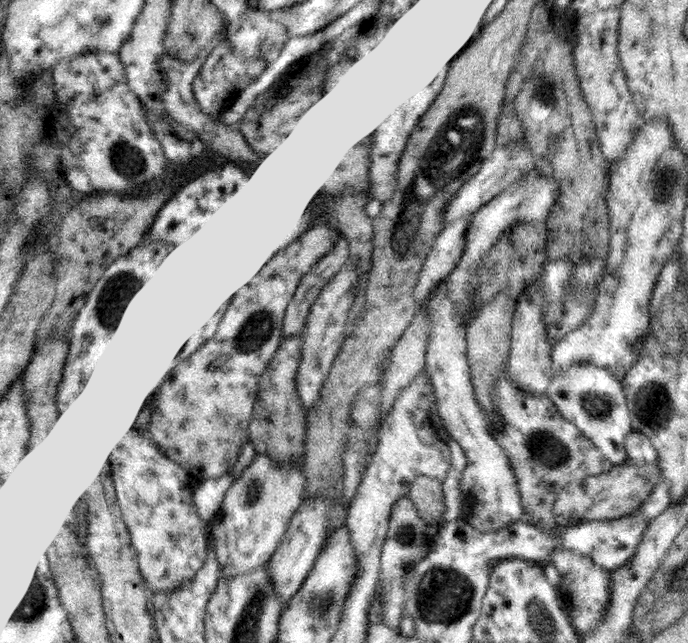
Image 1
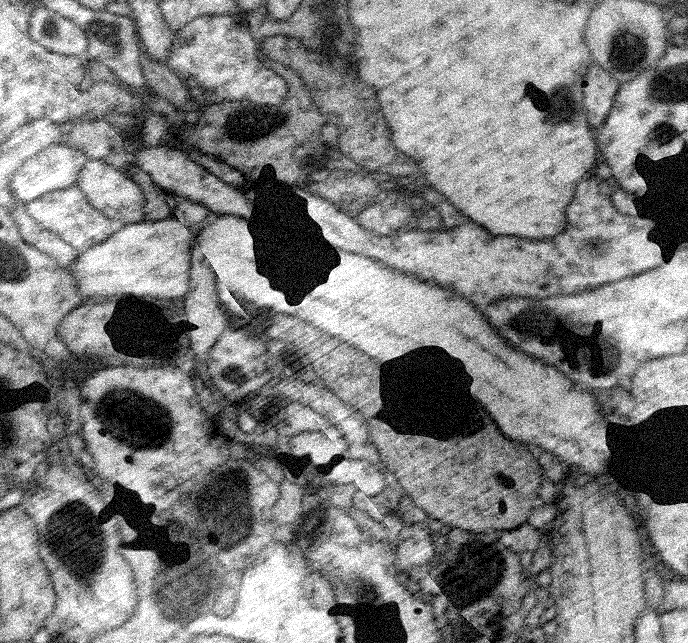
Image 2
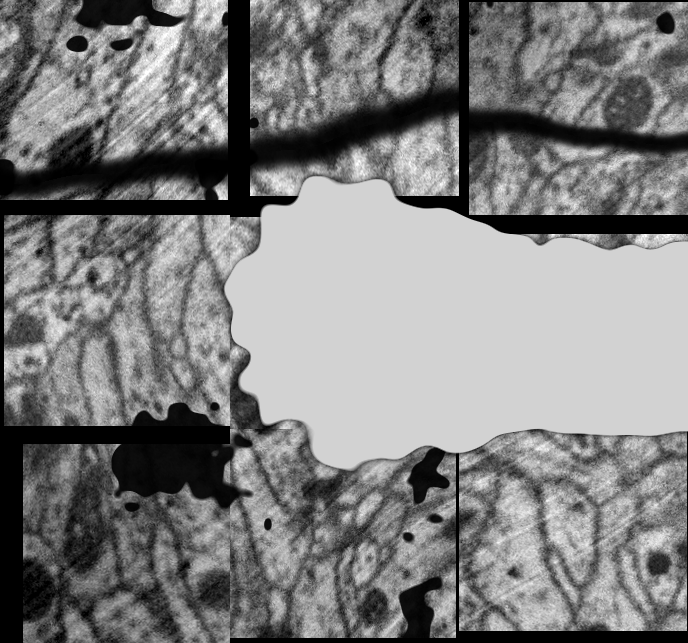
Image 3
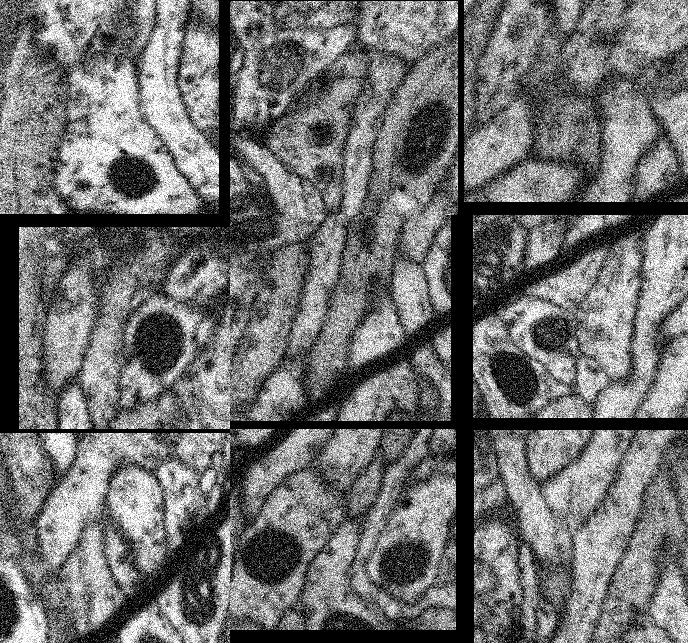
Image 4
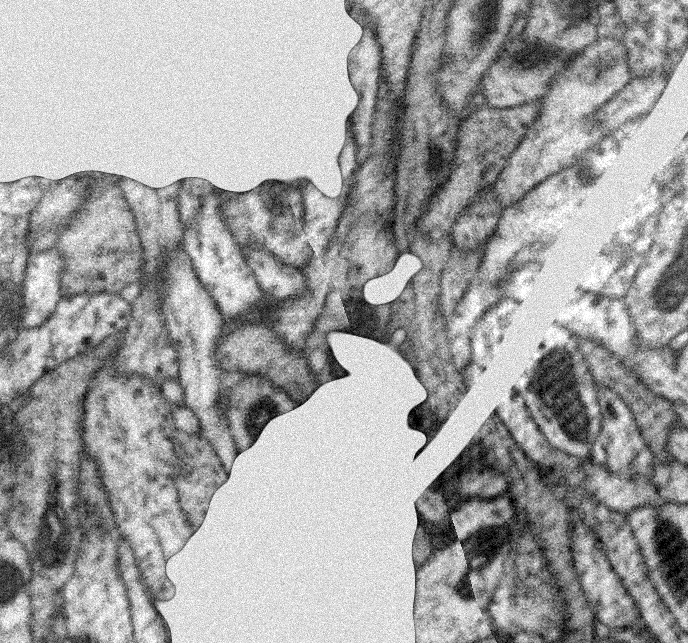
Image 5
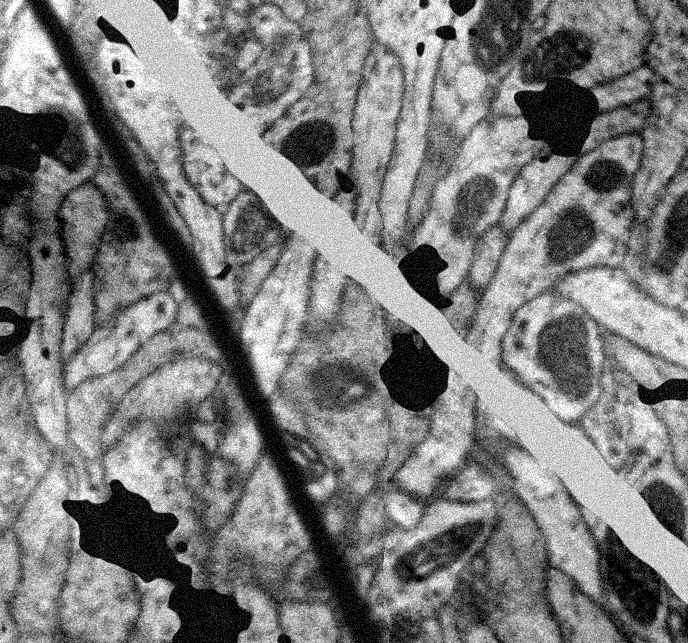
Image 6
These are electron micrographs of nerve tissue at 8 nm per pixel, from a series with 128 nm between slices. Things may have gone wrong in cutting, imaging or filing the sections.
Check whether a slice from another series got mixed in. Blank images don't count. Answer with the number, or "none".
2

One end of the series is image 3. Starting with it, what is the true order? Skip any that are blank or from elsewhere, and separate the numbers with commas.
3, 5, 6, 4, 1

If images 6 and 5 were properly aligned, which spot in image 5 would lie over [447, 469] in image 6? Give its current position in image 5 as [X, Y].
[480, 463]

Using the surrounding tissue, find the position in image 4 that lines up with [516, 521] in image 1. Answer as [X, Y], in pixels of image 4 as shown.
[501, 479]

